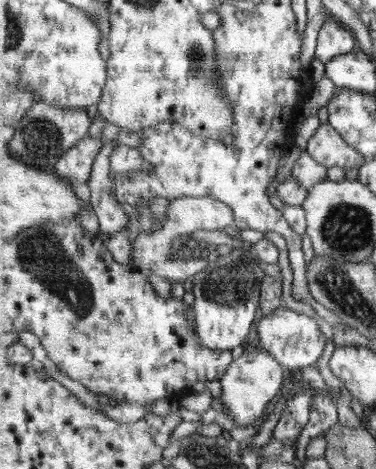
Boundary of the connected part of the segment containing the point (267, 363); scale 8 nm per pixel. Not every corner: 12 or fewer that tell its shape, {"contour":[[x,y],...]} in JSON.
{"contour":[[263,347],[243,353],[221,384],[236,426],[266,413],[287,372]]}

